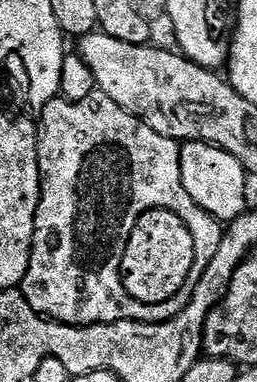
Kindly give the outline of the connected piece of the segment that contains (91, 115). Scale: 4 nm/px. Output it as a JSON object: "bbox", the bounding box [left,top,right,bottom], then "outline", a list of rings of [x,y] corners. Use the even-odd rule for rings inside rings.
{"bbox":[22,92,224,326],"outline":[[[97,92],[86,96],[86,100],[78,100],[77,102],[71,102],[69,98],[63,96],[51,98],[44,105],[44,109],[38,118],[36,147],[38,148],[38,164],[40,165],[40,177],[42,179],[40,183],[40,203],[36,209],[36,231],[32,237],[30,264],[22,283],[22,293],[24,299],[30,304],[30,308],[34,308],[34,312],[47,316],[53,322],[64,322],[68,326],[93,326],[94,324],[110,324],[111,322],[164,322],[167,318],[172,318],[178,312],[185,310],[193,298],[194,290],[196,290],[199,281],[202,280],[202,276],[206,272],[207,265],[214,260],[214,255],[218,252],[218,247],[224,235],[224,228],[221,223],[217,222],[211,214],[205,212],[192,199],[190,192],[186,192],[180,171],[181,143],[175,138],[162,136],[162,132],[154,132],[154,128],[146,125],[141,118],[131,114],[126,108],[114,104],[114,100],[110,100],[110,96]],[[152,209],[166,209],[176,213],[187,224],[187,228],[192,234],[195,252],[194,264],[184,286],[178,289],[172,299],[159,301],[158,304],[149,304],[147,301],[136,300],[134,296],[130,296],[130,293],[126,290],[126,285],[123,284],[122,270],[127,244],[130,242],[131,233],[134,232],[134,226],[143,213],[150,212]]]}

